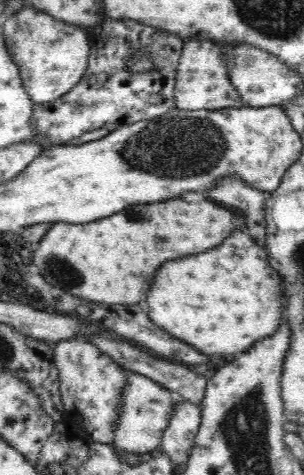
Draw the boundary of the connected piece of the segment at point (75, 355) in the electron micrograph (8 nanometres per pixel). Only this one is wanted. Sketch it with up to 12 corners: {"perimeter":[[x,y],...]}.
{"perimeter":[[84,339],[53,344],[61,399],[112,444],[126,377]]}

